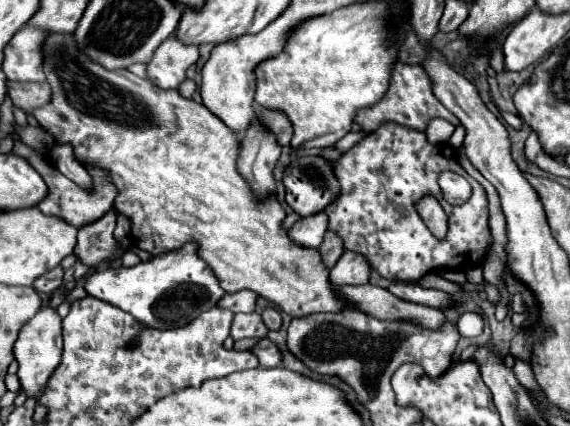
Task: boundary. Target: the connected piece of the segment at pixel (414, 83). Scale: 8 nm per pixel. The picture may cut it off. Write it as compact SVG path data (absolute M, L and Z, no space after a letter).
M401 61L393 63L393 73L389 79L389 89L383 95L383 99L371 107L363 107L357 111L355 115L355 123L361 127L361 131L371 133L375 131L375 127L379 127L379 123L383 121L393 121L399 125L407 125L419 131L427 129L427 123L435 117L441 117L445 121L449 121L451 125L459 125L459 119L455 119L455 115L451 115L441 103L439 99L435 99L433 91L431 91L431 81L427 79L427 73L419 67L419 65L407 65Z

